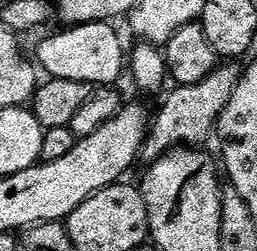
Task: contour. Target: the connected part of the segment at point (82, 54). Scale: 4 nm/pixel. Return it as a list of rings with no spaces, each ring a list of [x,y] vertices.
[[[110,22],[76,23],[68,26],[60,35],[51,35],[39,47],[40,68],[51,67],[56,79],[81,81],[92,85],[118,84],[119,74],[125,71],[125,47]]]

